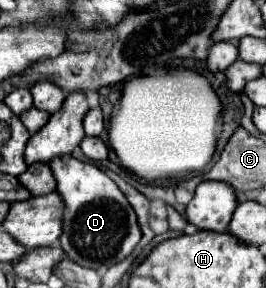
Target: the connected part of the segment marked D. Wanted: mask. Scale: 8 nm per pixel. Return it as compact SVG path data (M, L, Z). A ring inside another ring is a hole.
M63 155L51 159L49 165L57 179L57 193L65 203L63 235L59 237L65 255L79 265L97 271L123 261L139 243L141 229L137 215L131 205L127 205L127 197L123 197L121 189L95 163Z

